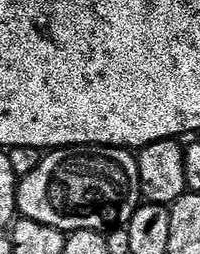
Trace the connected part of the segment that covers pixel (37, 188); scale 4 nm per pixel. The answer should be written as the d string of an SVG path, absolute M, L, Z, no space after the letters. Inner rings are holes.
M54 148L42 155L35 170L17 186L17 211L24 219L55 226L66 234L79 230L108 233L110 228L128 225L141 203L138 157L123 148Z

